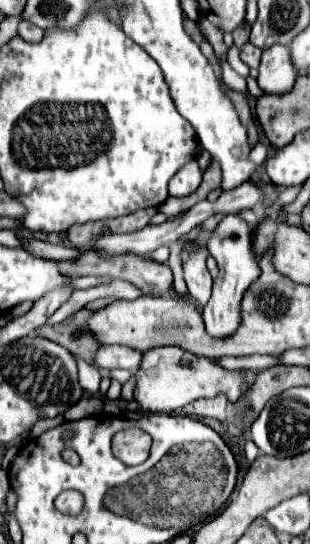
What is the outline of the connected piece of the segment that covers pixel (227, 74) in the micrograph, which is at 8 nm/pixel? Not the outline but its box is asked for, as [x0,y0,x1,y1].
[222,58,248,96]

